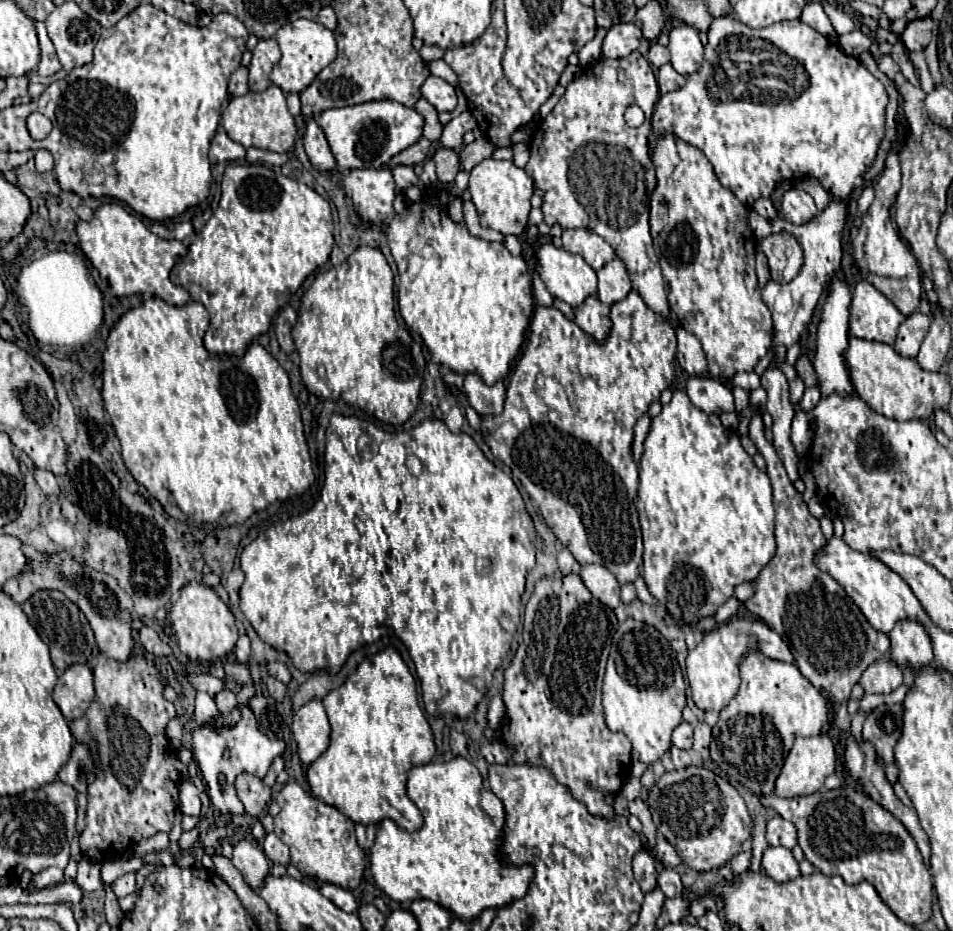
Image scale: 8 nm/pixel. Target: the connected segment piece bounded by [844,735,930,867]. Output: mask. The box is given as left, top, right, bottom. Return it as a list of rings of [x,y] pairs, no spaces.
[[[850,735],[850,737],[846,739],[846,755],[844,755],[844,761],[846,761],[846,767],[848,767],[850,775],[864,785],[866,793],[868,793],[876,803],[880,803],[884,809],[888,809],[896,819],[902,821],[902,825],[904,825],[904,827],[908,829],[908,833],[914,837],[914,841],[916,841],[916,845],[918,845],[918,849],[920,849],[920,853],[922,853],[922,857],[924,857],[926,867],[930,867],[930,863],[928,863],[928,861],[930,861],[930,841],[928,841],[928,835],[922,831],[922,827],[920,827],[920,823],[918,823],[916,811],[910,809],[910,807],[906,807],[906,805],[902,805],[902,801],[894,795],[894,789],[892,789],[892,785],[888,783],[888,779],[886,779],[886,775],[884,775],[884,765],[882,765],[882,763],[876,763],[876,749],[874,749],[874,745],[868,743],[868,741],[862,741],[862,743],[860,743],[860,741],[856,741],[856,739]]]

